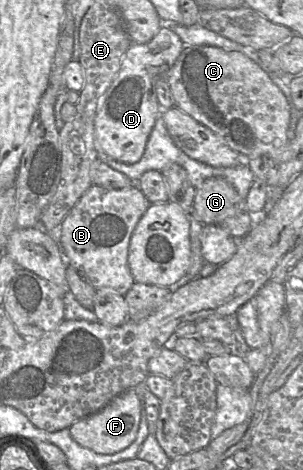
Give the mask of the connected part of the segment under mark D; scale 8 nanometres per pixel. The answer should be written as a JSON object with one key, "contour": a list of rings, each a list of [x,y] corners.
{"contour":[[[167,26],[160,27],[149,42],[132,43],[129,46],[119,72],[100,98],[95,115],[94,129],[99,157],[108,157],[125,164],[134,164],[141,159],[155,121],[162,110],[157,101],[156,83],[160,78],[167,78],[169,69],[183,47],[180,37]]]}

